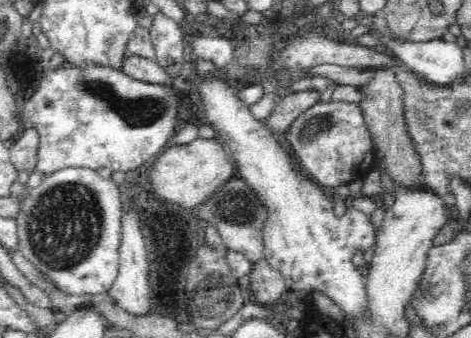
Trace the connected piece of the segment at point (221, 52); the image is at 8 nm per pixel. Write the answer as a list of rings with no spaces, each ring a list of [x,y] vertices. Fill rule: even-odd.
[[[219,36],[218,38],[195,37],[190,45],[193,48],[193,53],[199,59],[214,63],[215,68],[212,73],[224,72],[226,65],[230,64],[230,61],[234,58],[234,49],[228,36]]]

